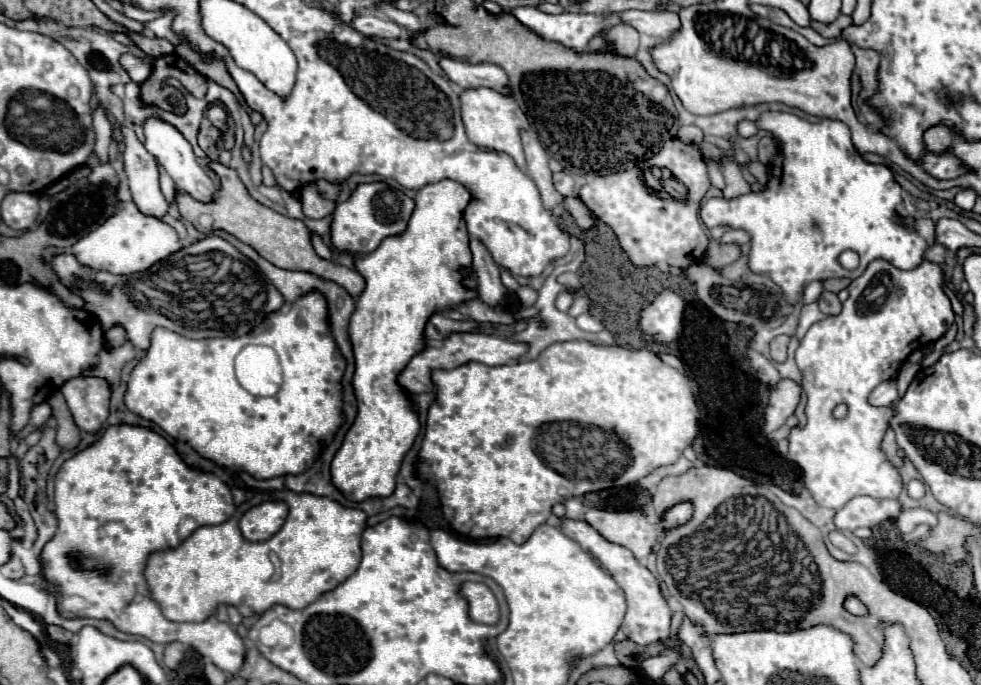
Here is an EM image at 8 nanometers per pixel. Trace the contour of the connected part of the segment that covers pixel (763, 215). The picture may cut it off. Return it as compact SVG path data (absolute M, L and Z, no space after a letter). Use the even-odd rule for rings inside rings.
M766 112L766 114L760 116L760 120L758 120L756 124L758 124L758 128L764 128L764 130L772 132L774 138L782 144L782 152L780 152L780 154L774 158L774 162L770 164L770 166L772 166L772 174L770 174L768 188L766 188L764 192L758 192L758 194L756 194L756 192L750 192L750 194L738 196L738 198L734 198L734 200L710 198L710 200L706 200L706 202L702 204L702 208L700 208L700 218L702 218L702 222L704 222L708 228L714 228L714 226L718 226L718 224L728 224L728 226L732 226L732 228L744 228L744 230L748 230L750 236L752 236L752 242L750 242L752 250L750 250L750 262L748 262L750 270L752 270L752 272L758 272L758 274L764 274L764 272L770 274L770 278L784 290L784 296L786 296L786 300L788 300L790 304L796 304L798 294L802 292L802 288L804 288L808 282L812 282L812 280L824 280L824 278L856 278L856 276L862 274L862 268L866 268L866 264L868 264L870 260L876 260L876 258L890 260L894 266L898 266L898 268L902 268L902 270L916 268L916 266L922 262L926 246L934 244L934 220L916 220L916 222L914 222L914 228L916 228L916 230L908 230L906 226L902 226L902 224L898 224L896 220L892 220L894 210L902 204L902 188L900 188L900 184L894 180L892 172L890 172L884 164L870 164L870 162L866 162L866 160L858 154L858 150L856 150L854 144L852 144L852 138L850 138L850 128L848 128L844 122L840 122L840 120L808 122L808 120L798 118L796 114ZM844 250L854 250L854 252L858 252L858 256L860 256L860 266L858 266L858 270L844 270L844 268L838 264L836 258L838 258L838 254L844 252Z

